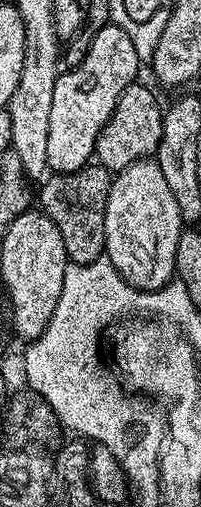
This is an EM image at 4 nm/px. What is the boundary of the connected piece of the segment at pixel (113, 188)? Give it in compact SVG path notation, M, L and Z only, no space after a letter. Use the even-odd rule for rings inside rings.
M153 158L137 159L111 178L104 209L104 255L128 285L140 291L158 291L171 282L176 275L176 245L183 230L180 209Z

